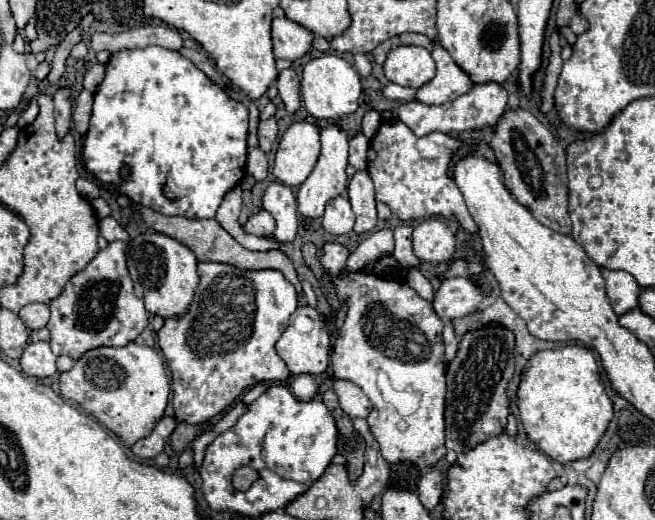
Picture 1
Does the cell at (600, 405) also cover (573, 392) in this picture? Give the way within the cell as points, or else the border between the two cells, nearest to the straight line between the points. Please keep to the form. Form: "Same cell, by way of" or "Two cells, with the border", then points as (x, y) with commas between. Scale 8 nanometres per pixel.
Same cell, by way of (592, 408)

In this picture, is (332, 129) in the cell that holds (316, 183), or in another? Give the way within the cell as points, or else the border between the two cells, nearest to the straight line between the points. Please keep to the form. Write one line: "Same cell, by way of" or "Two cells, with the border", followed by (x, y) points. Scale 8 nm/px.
Same cell, by way of (320, 183), (339, 153)

